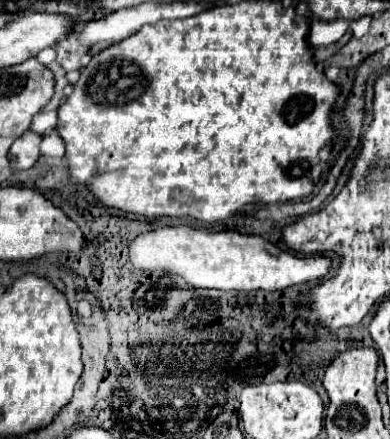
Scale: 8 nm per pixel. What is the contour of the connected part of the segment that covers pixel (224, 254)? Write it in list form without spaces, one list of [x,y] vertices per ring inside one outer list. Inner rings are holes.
[[[166,226],[142,232],[128,242],[128,256],[136,270],[156,272],[158,268],[180,276],[194,288],[218,290],[284,290],[300,282],[324,278],[330,266],[328,258],[296,258],[258,236],[244,236],[234,230],[208,232],[190,226]]]

